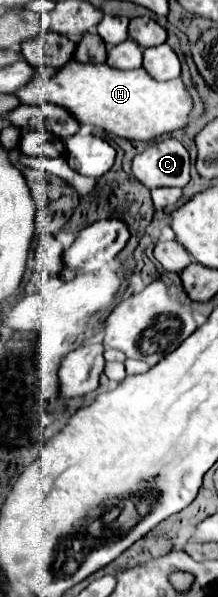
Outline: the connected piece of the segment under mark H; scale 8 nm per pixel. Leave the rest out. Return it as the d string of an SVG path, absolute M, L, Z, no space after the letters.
M72 60L48 80L34 78L20 88L16 96L22 104L52 102L64 106L76 116L76 120L80 120L80 124L102 126L106 132L138 142L152 142L186 128L188 114L192 112L192 96L182 78L160 82L152 80L152 76L140 76L140 72L144 72L144 68L118 70L108 64L80 64Z

